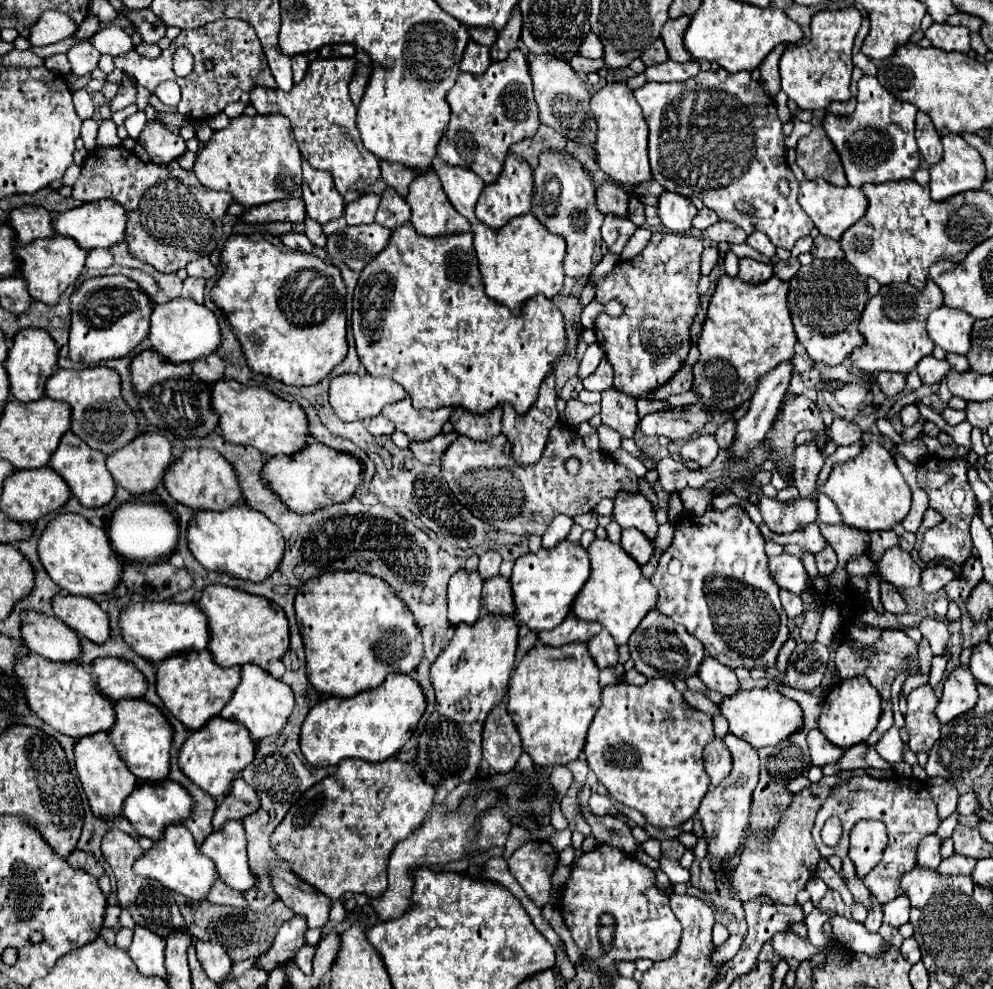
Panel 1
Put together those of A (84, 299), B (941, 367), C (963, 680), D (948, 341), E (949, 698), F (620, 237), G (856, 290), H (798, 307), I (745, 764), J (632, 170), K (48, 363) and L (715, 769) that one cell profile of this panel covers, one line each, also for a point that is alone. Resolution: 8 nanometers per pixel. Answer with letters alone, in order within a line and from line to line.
A
B
C E
D
F
G H
I
J
K
L

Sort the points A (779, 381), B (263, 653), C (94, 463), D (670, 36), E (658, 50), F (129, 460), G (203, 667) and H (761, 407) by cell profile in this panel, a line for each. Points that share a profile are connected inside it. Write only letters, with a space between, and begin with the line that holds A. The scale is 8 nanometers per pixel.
A H
B
C
D
E
F
G

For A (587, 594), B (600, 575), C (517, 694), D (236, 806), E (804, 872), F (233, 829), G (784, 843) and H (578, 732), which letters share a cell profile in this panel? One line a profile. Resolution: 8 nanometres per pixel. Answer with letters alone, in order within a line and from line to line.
A B
C H
D
E G
F

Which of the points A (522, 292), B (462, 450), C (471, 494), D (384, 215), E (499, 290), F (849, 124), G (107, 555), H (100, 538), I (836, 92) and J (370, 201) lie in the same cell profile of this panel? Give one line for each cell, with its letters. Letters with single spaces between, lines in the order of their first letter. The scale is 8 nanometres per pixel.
A E
B C
D
F
G H
I
J

